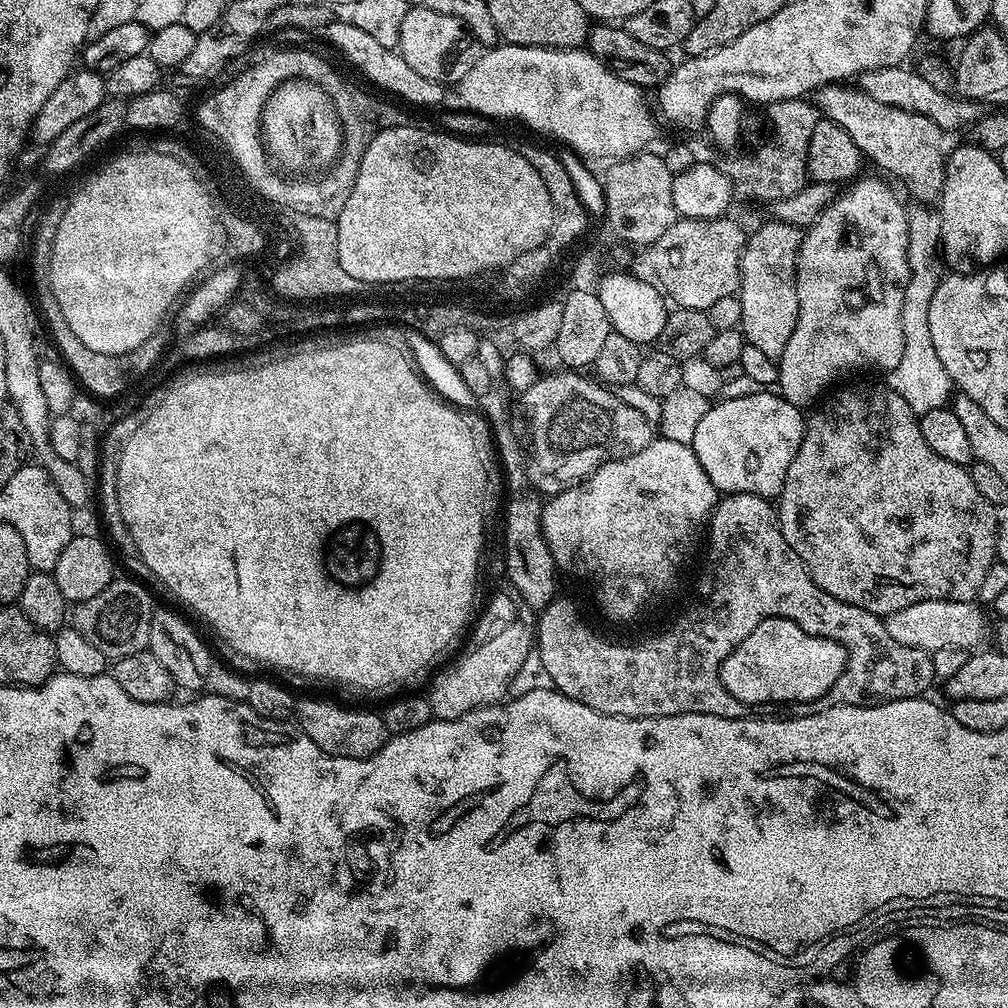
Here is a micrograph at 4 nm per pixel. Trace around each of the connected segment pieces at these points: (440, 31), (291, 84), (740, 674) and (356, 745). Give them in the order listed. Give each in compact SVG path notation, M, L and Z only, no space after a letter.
M412 6L402 21L398 51L411 69L418 70L423 77L445 86L456 86L470 74L470 70L474 70L474 62L478 62L482 55L482 45L459 16Z
M288 80L270 95L262 111L261 131L273 165L282 165L292 176L314 176L322 182L328 160L336 156L342 139L340 120L329 95L309 80Z
M771 616L766 618L739 644L724 660L720 667L726 690L743 704L804 704L807 700L821 700L827 697L828 691L842 678L848 665L848 652L838 642L814 634L806 634L802 626L792 620Z
M328 700L296 701L295 723L300 723L299 731L310 737L326 754L345 756L346 758L366 758L374 755L382 746L386 746L390 734L386 722L379 711L367 712L364 708L343 708L340 704L331 704Z

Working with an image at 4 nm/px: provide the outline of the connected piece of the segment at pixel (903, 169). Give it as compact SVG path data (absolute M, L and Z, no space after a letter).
M844 82L825 84L815 93L814 103L827 119L842 126L850 138L854 138L854 146L864 155L865 161L877 164L889 177L897 176L908 187L910 195L924 206L932 206L939 201L940 191L944 188L944 165L946 163L946 147L944 140L946 133L930 118L926 118L917 112L907 112L898 106L886 106L886 102L874 102L870 94L861 92L859 87L849 86Z

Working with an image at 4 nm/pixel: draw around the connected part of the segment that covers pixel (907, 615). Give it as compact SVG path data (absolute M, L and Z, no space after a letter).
M927 600L892 612L884 620L884 625L890 630L890 638L902 642L902 646L914 646L929 654L943 648L976 650L988 636L988 620L983 611L983 607L966 600Z

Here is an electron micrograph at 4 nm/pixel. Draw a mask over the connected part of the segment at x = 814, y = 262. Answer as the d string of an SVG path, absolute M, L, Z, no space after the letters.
M866 176L851 181L831 206L821 212L820 217L803 233L800 251L796 254L798 322L786 350L782 350L778 358L778 392L801 410L807 409L807 404L815 405L843 372L887 374L898 366L898 362L902 362L902 302L909 273L909 209L904 208L903 202L888 189L887 179L875 180Z

